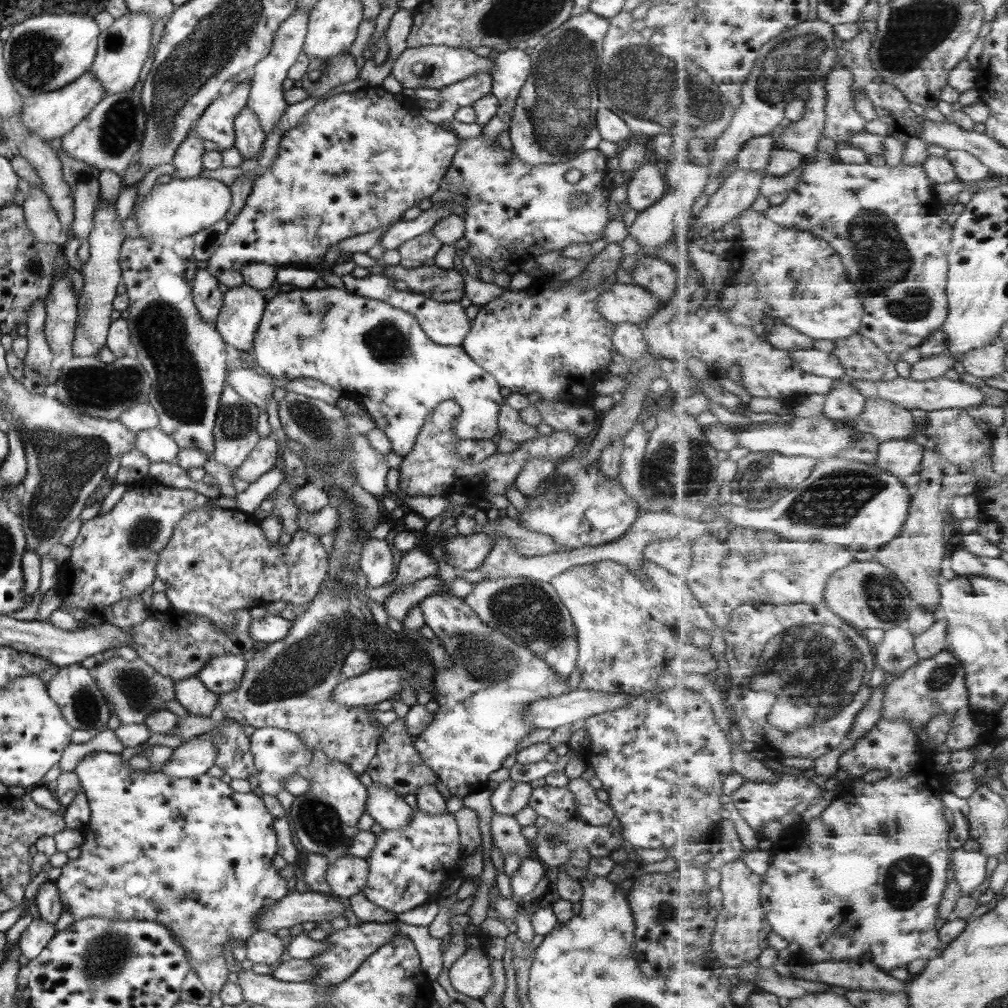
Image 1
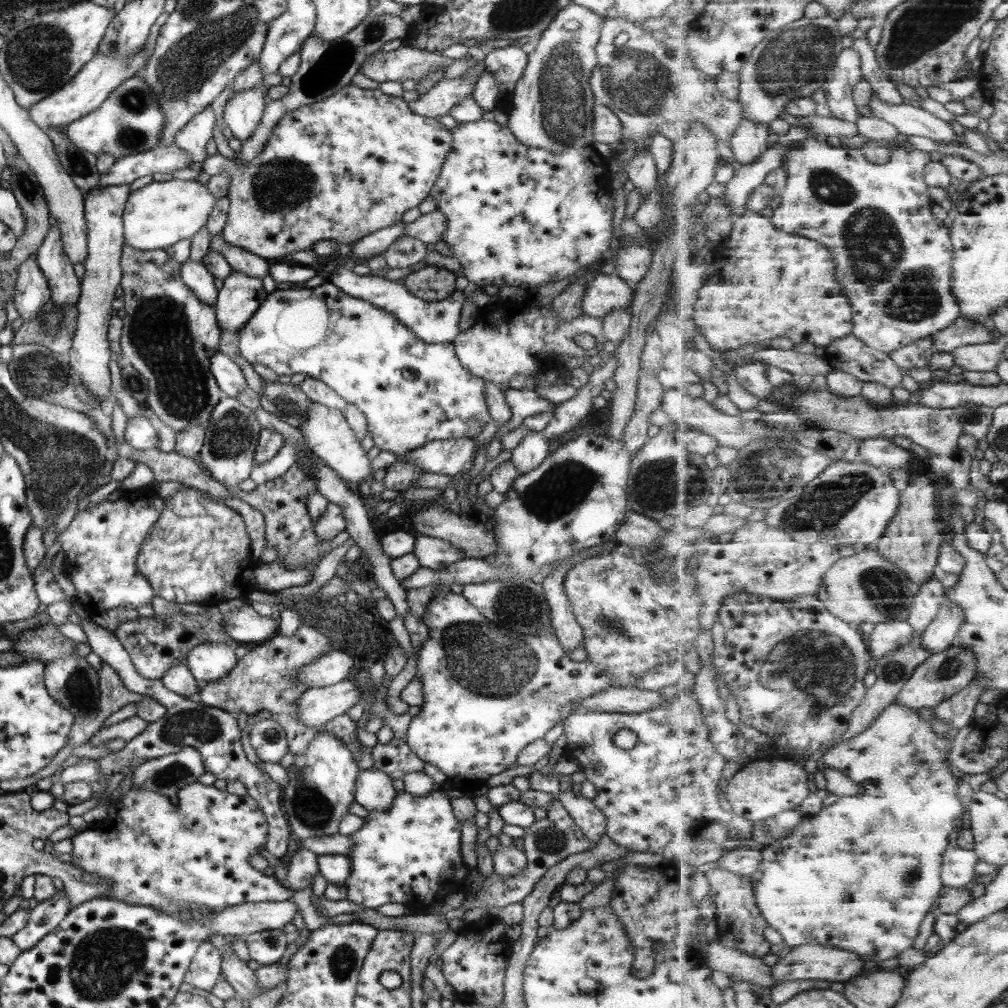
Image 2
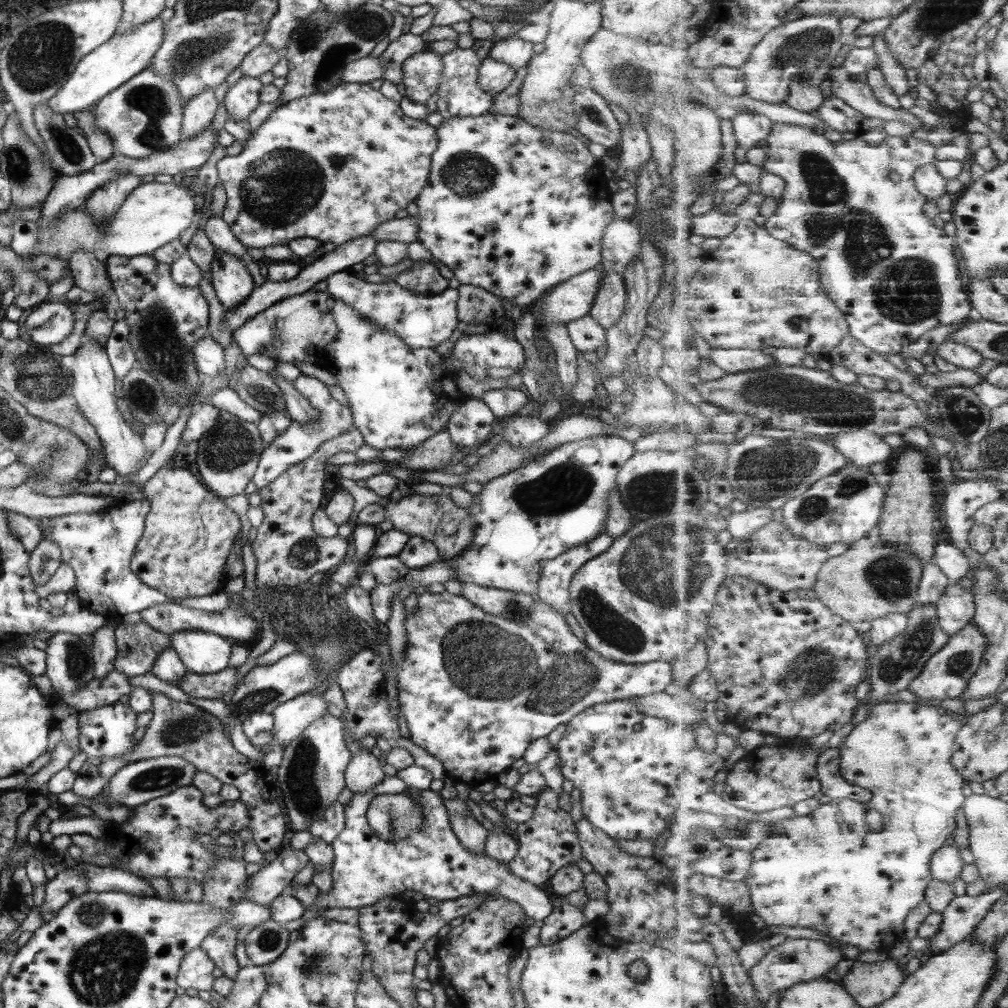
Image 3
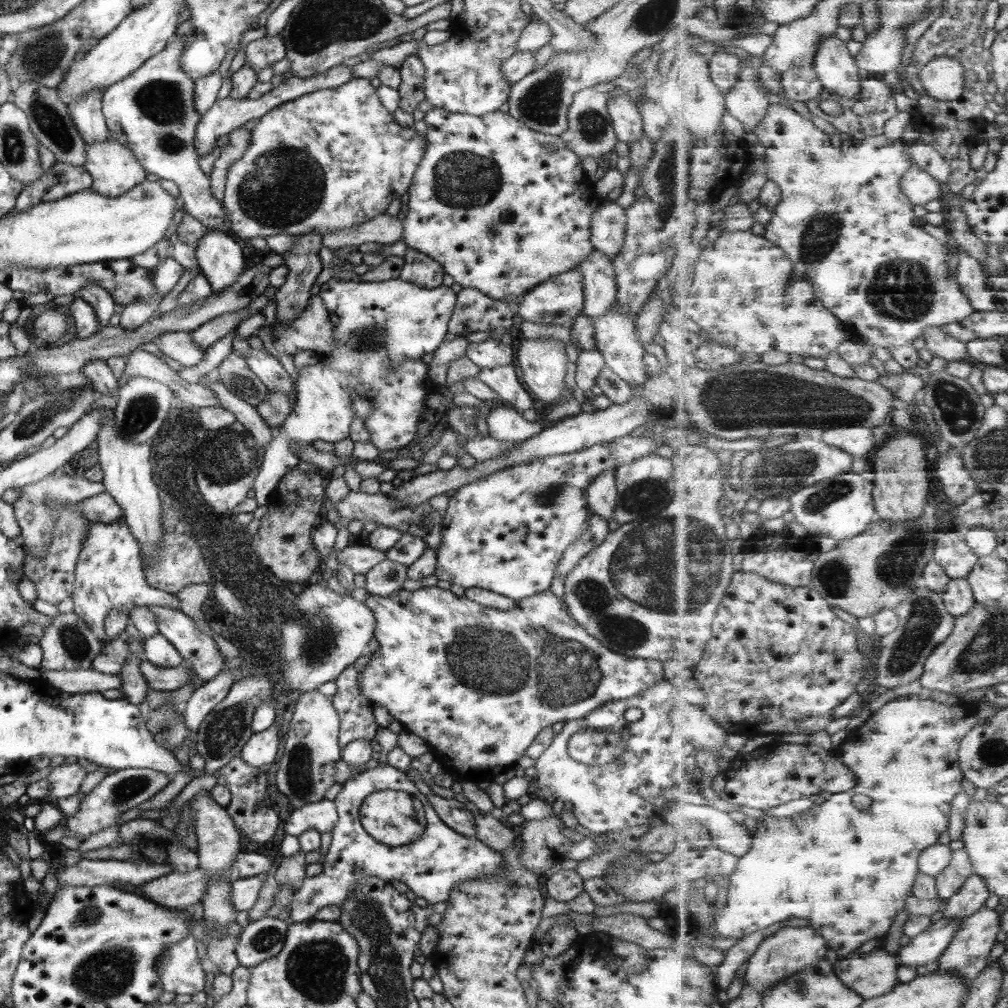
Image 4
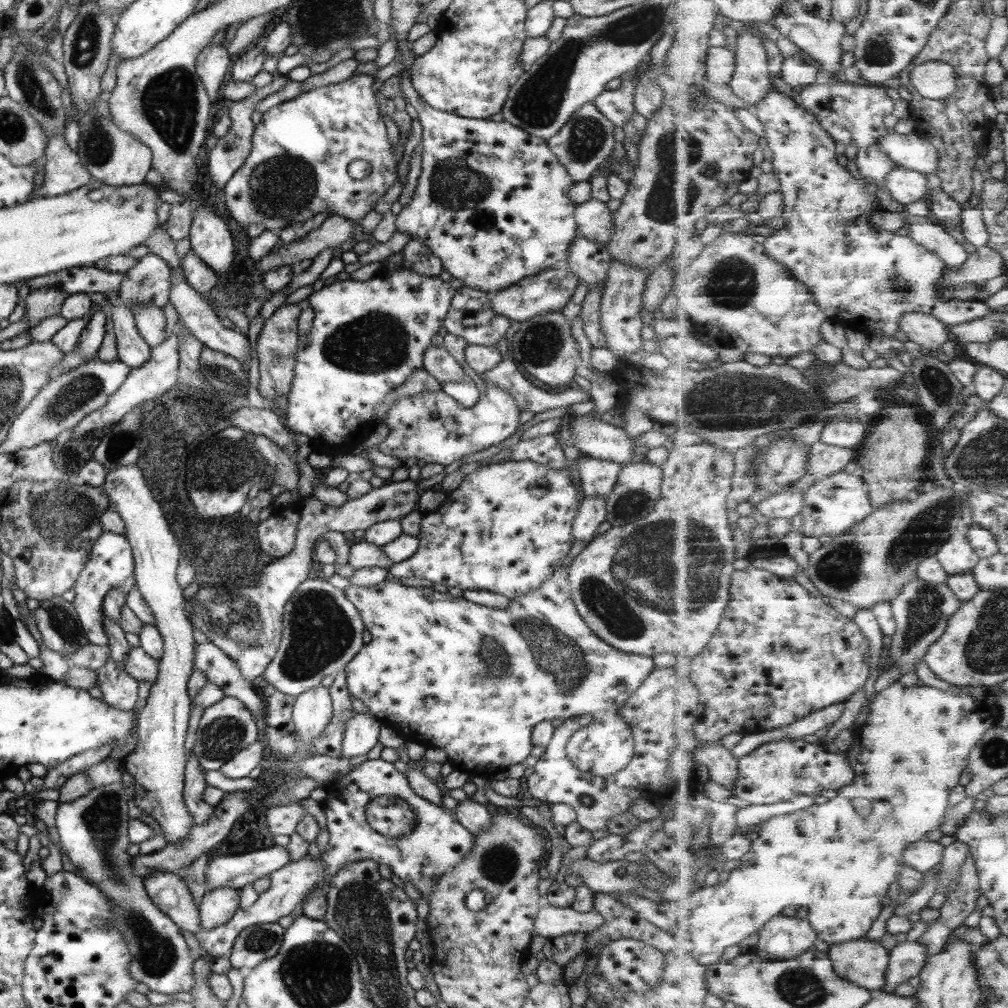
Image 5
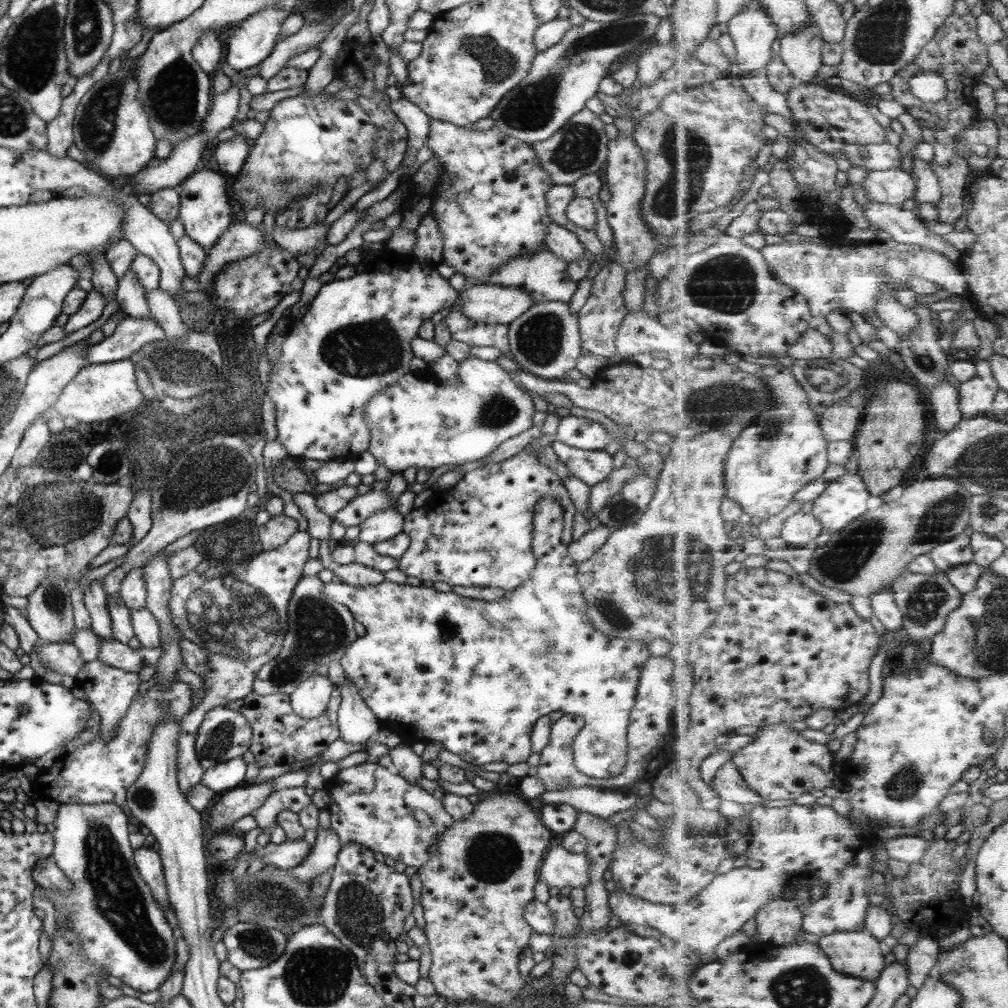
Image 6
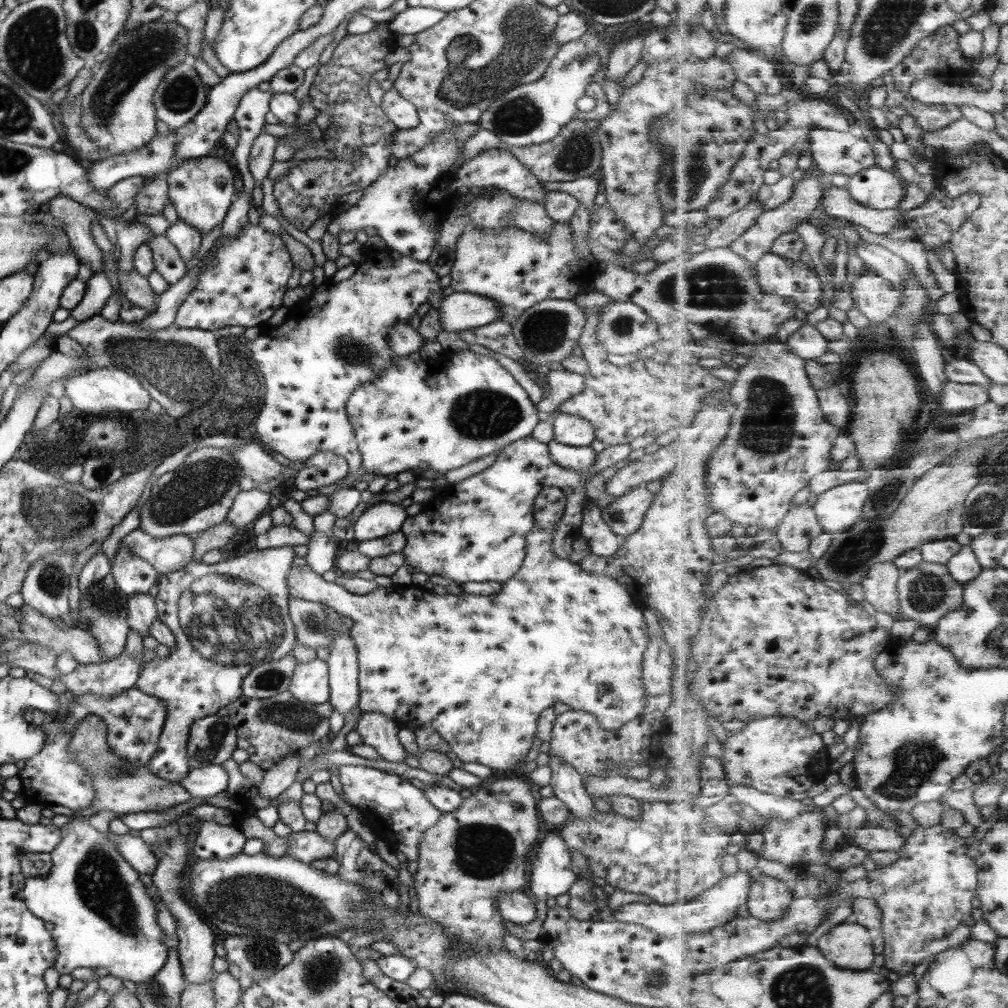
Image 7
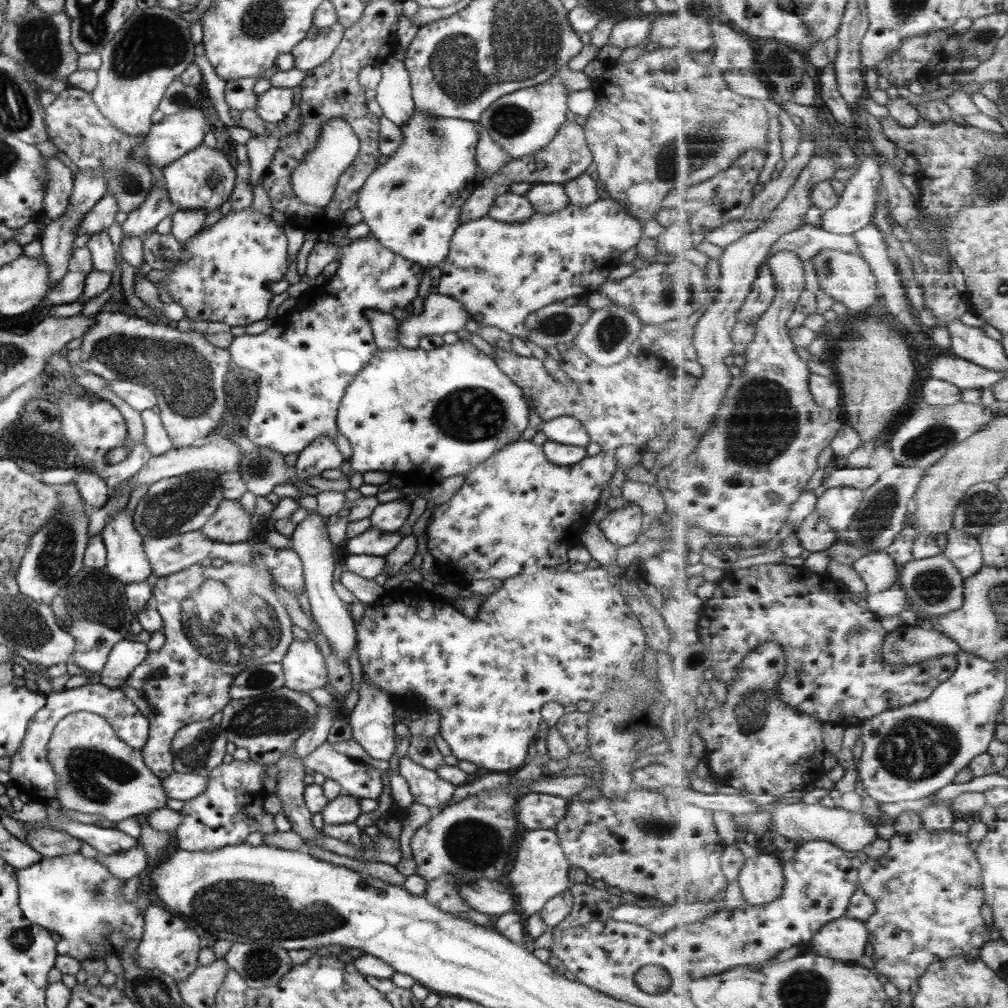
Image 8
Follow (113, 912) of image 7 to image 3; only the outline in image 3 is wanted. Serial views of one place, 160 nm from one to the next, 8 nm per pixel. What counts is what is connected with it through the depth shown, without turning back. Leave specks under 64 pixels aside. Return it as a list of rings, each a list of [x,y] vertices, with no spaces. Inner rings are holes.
[[[177,756],[139,759],[124,764],[115,774],[112,774],[106,782],[107,790],[103,787],[100,794],[106,794],[104,804],[107,806],[117,806],[118,804],[133,809],[152,798],[163,796],[191,784],[195,771],[196,768],[191,763]],[[194,948],[181,957],[176,975],[175,984],[183,990],[191,987],[193,990],[212,989],[214,981],[211,970],[215,968],[214,962],[205,954],[202,948]]]

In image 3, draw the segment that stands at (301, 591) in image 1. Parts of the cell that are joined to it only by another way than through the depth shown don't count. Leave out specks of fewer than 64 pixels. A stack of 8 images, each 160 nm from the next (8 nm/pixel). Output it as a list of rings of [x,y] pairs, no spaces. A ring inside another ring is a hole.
[[[161,467],[142,485],[144,499],[149,503],[149,510],[144,518],[144,529],[141,538],[135,545],[135,552],[130,560],[133,574],[152,590],[157,590],[169,600],[182,601],[222,591],[223,563],[233,544],[235,533],[240,528],[237,515],[229,510],[223,501],[209,492],[203,484],[187,469]]]

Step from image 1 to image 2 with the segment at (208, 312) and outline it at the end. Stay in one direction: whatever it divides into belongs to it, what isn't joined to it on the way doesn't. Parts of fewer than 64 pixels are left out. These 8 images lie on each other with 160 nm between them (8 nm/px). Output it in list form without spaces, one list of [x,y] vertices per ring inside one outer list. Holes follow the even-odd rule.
[[[187,260],[180,264],[179,278],[183,284],[202,302],[213,306],[216,301],[215,284],[213,276],[200,262]]]

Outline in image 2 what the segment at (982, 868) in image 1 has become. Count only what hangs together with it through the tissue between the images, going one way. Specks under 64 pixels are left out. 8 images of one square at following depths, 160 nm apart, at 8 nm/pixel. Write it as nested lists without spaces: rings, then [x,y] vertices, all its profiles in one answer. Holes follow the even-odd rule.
[[[948,846],[942,866],[942,878],[946,887],[970,887],[975,880],[975,864],[979,862],[974,850]]]

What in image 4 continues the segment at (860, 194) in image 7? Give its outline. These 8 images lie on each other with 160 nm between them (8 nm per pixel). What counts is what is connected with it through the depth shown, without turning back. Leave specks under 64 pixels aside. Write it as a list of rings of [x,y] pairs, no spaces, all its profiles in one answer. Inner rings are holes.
[[[915,164],[903,178],[903,191],[911,199],[911,203],[924,205],[935,199],[945,199],[940,184],[926,170]]]

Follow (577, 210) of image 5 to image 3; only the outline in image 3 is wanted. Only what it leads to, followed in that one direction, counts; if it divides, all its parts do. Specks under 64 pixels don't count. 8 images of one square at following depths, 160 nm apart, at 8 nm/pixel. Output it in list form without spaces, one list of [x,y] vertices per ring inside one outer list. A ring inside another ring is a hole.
[[[614,214],[602,230],[601,270],[621,274],[627,262],[633,262],[635,254],[639,254],[640,238],[639,226],[632,219],[619,218]]]

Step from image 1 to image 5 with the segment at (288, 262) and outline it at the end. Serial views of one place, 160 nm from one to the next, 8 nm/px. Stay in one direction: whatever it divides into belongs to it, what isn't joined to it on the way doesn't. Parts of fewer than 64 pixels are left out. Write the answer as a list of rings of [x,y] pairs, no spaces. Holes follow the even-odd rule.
[[[353,74],[353,76],[341,82],[327,86],[318,86],[311,90],[301,92],[295,96],[295,98],[280,102],[261,114],[261,121],[254,126],[251,148],[247,159],[222,188],[225,196],[225,206],[227,212],[229,212],[229,216],[243,226],[244,229],[249,225],[261,225],[265,227],[265,230],[271,231],[274,228],[280,230],[280,228],[283,228],[285,225],[289,226],[293,223],[305,222],[305,220],[311,218],[311,215],[323,211],[327,211],[330,215],[339,215],[349,221],[357,222],[357,220],[363,218],[367,212],[373,210],[373,202],[379,200],[379,198],[387,192],[389,186],[397,181],[397,164],[399,161],[394,159],[394,148],[390,146],[387,140],[386,129],[375,103],[375,92],[371,90],[372,82],[374,82],[372,75]],[[355,160],[364,160],[371,166],[370,174],[367,174],[362,180],[353,180],[347,174],[347,166]]]

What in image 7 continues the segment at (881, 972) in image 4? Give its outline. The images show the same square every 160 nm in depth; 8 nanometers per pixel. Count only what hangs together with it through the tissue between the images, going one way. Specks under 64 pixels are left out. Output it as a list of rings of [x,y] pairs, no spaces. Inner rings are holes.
[[[841,922],[818,938],[817,945],[837,966],[872,970],[875,962],[874,932],[859,923]]]

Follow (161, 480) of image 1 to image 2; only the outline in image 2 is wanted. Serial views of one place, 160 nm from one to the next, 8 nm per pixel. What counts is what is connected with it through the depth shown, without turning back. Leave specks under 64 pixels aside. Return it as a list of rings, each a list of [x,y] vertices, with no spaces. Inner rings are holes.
[[[296,460],[281,476],[274,478],[272,481],[262,482],[256,485],[252,491],[241,491],[239,495],[231,496],[229,492],[228,497],[237,497],[243,502],[253,506],[255,510],[259,510],[264,518],[264,548],[273,547],[277,553],[277,560],[281,562],[281,566],[285,570],[288,570],[290,566],[296,566],[297,569],[302,569],[304,564],[309,564],[313,562],[315,558],[320,556],[324,550],[327,548],[327,541],[320,541],[318,536],[313,532],[314,524],[311,517],[308,515],[306,510],[307,499],[309,493],[316,491],[316,484],[307,474],[307,469],[303,465],[305,460]]]

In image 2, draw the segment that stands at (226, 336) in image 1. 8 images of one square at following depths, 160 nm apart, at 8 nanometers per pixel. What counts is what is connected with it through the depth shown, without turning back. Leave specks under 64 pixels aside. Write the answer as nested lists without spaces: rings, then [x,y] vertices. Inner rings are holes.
[[[231,269],[222,280],[221,288],[216,290],[213,304],[219,328],[237,333],[267,295],[260,278],[248,277]]]

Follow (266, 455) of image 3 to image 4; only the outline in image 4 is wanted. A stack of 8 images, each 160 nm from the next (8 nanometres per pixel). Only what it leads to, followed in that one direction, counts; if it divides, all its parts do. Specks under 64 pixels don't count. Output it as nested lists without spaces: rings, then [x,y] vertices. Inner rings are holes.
[[[399,277],[390,278],[389,280],[384,280],[383,282],[361,282],[361,281],[351,281],[345,279],[331,278],[326,282],[322,283],[319,287],[316,287],[314,293],[321,299],[324,310],[327,311],[327,316],[329,322],[332,324],[332,347],[325,351],[323,354],[319,354],[318,361],[313,365],[308,365],[299,368],[298,377],[296,378],[295,385],[295,406],[289,411],[289,414],[285,417],[285,420],[280,424],[279,428],[273,430],[273,436],[271,437],[271,442],[267,443],[267,446],[262,448],[263,458],[260,459],[260,469],[254,478],[253,489],[253,498],[256,500],[258,506],[266,504],[268,501],[269,495],[273,492],[273,489],[276,487],[278,480],[289,472],[293,467],[298,463],[298,458],[296,458],[295,447],[301,445],[311,445],[314,440],[323,440],[323,442],[337,442],[347,438],[349,436],[349,424],[353,420],[354,410],[351,407],[351,393],[354,392],[352,381],[356,380],[357,384],[360,384],[361,388],[368,386],[372,380],[376,380],[378,376],[384,376],[388,370],[394,370],[404,358],[421,358],[423,354],[429,354],[433,352],[439,344],[443,342],[443,336],[446,334],[446,326],[449,322],[452,309],[455,306],[456,293],[451,291],[448,286],[439,285],[435,288],[428,289],[422,286],[417,286],[412,282],[407,282],[401,280]]]

